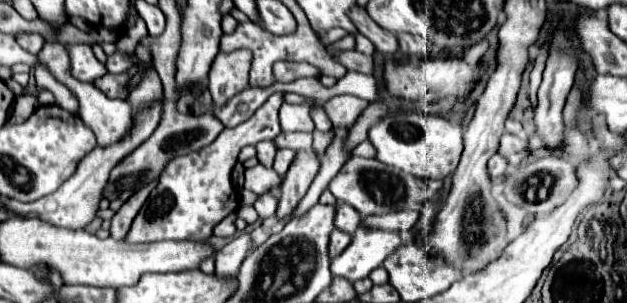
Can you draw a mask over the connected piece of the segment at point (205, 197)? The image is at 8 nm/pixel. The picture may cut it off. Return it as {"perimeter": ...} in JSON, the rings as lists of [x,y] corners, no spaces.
{"perimeter":[[[272,93],[248,121],[240,123],[234,129],[224,129],[214,143],[202,147],[200,151],[174,157],[162,171],[158,187],[150,193],[150,197],[138,211],[124,241],[154,243],[164,239],[192,239],[192,241],[210,239],[212,229],[240,205],[234,195],[238,191],[232,181],[232,169],[238,161],[242,147],[256,145],[264,139],[274,139],[280,133],[278,109],[284,103],[282,97],[284,93]]]}

